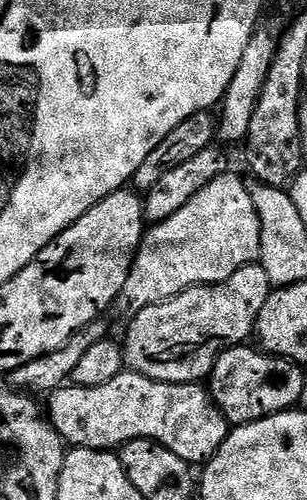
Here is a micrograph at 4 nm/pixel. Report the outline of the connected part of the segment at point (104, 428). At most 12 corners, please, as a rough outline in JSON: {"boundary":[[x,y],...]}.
{"boundary":[[128,369],[66,385],[48,421],[70,448],[167,445],[204,465],[231,430],[201,383]]}

